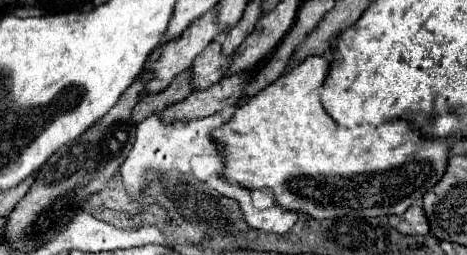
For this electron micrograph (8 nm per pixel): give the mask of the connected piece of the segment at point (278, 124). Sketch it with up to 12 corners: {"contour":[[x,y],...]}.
{"contour":[[311,55],[211,131],[225,181],[313,219],[403,215],[451,139],[345,129]]}

